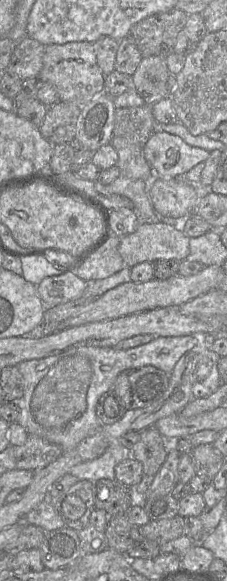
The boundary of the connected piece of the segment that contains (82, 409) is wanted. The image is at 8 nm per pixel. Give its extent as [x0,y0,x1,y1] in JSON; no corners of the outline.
[17,334,209,452]

